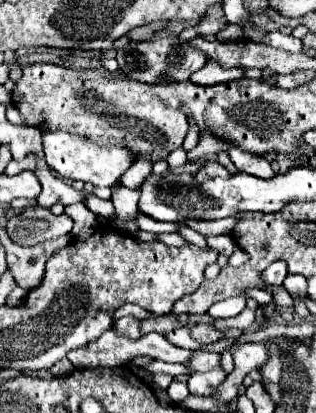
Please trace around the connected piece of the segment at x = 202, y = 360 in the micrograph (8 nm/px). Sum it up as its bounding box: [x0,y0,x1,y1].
[188,351,220,371]

